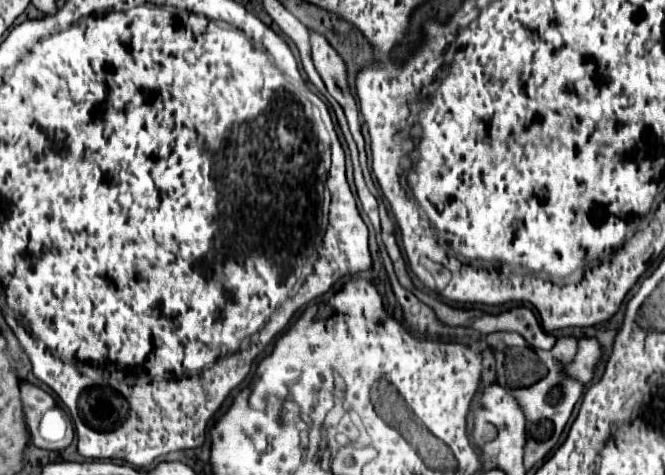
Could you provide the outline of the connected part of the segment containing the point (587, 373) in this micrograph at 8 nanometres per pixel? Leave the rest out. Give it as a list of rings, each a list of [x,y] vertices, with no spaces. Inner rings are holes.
[[[581,338],[575,362],[567,368],[567,372],[587,384],[595,376],[595,368],[601,356],[603,356],[603,348],[597,338]]]

